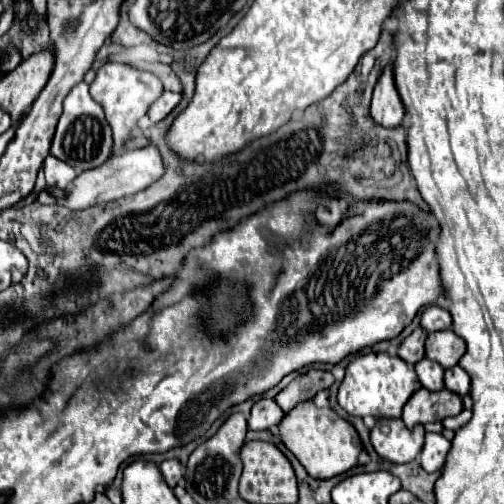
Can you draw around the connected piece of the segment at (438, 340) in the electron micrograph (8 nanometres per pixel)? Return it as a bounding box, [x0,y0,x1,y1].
[425,330,465,368]

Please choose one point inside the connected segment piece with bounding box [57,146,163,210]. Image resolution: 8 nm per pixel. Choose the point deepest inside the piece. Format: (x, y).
(124, 175)

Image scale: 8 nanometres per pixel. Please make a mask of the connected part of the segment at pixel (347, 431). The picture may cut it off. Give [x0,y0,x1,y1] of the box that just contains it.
[279,400,361,478]

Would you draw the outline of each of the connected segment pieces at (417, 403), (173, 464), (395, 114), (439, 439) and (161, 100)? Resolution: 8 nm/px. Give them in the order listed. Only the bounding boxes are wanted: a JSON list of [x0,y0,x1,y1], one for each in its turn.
[[403,388,463,428],[159,460,183,488],[371,66,405,128],[421,434,451,472],[147,90,181,122]]

